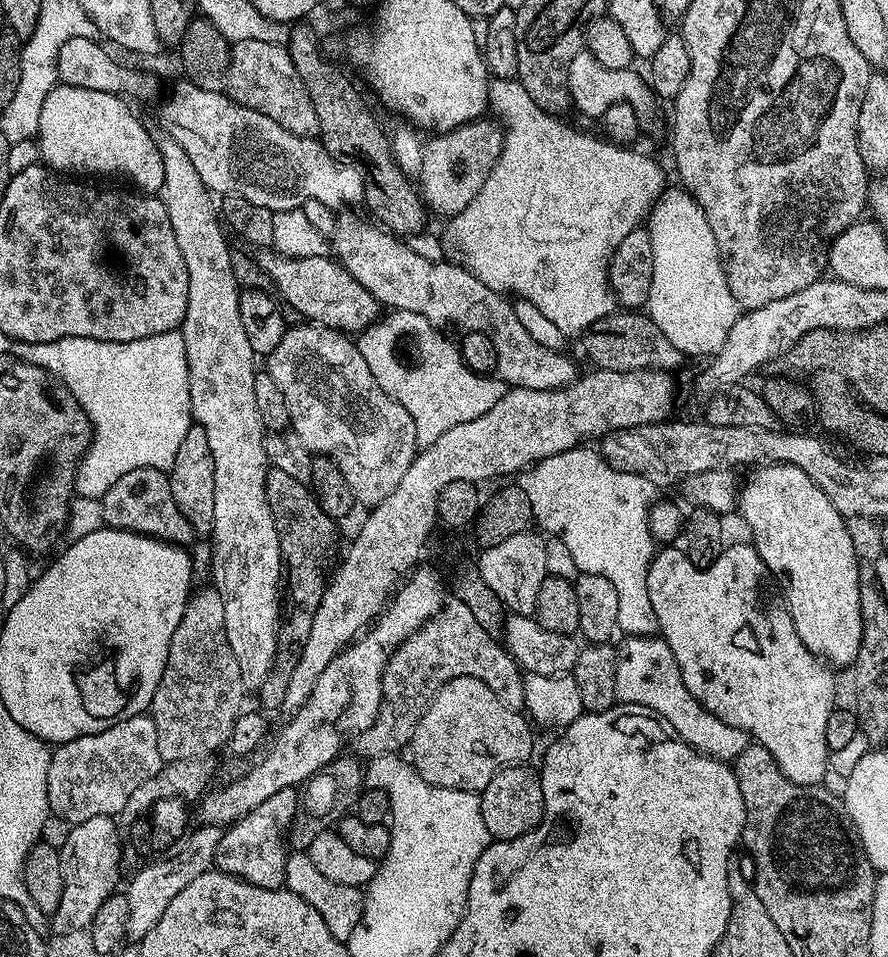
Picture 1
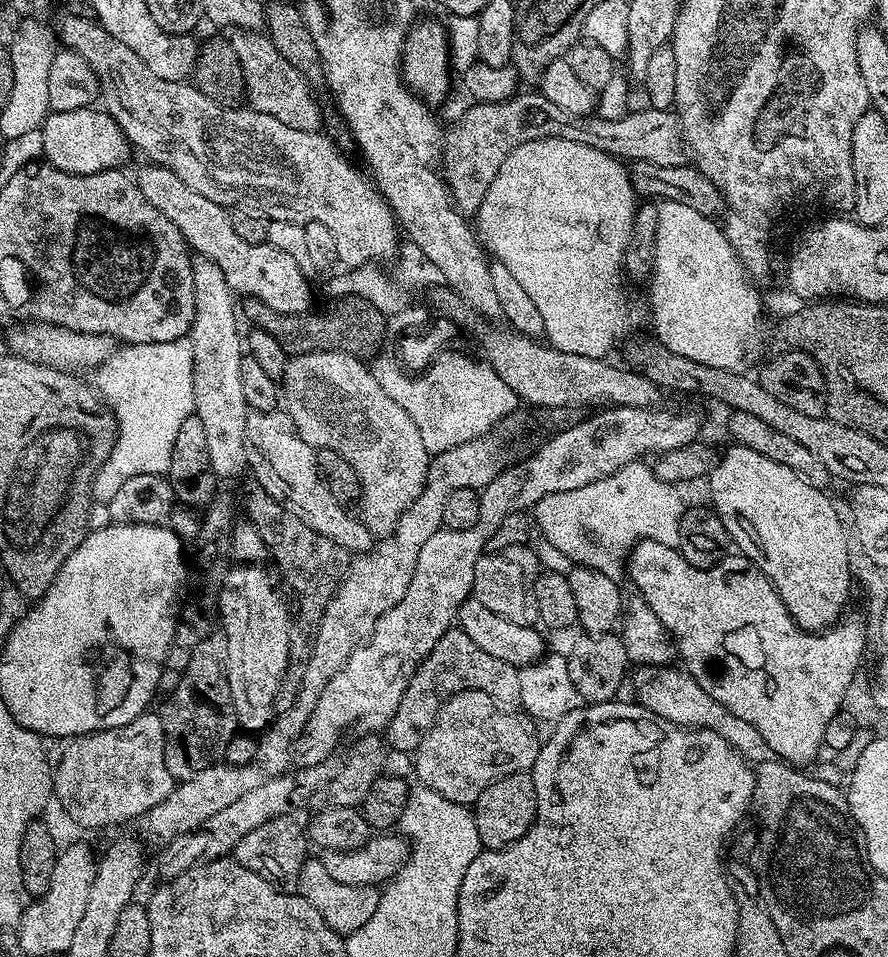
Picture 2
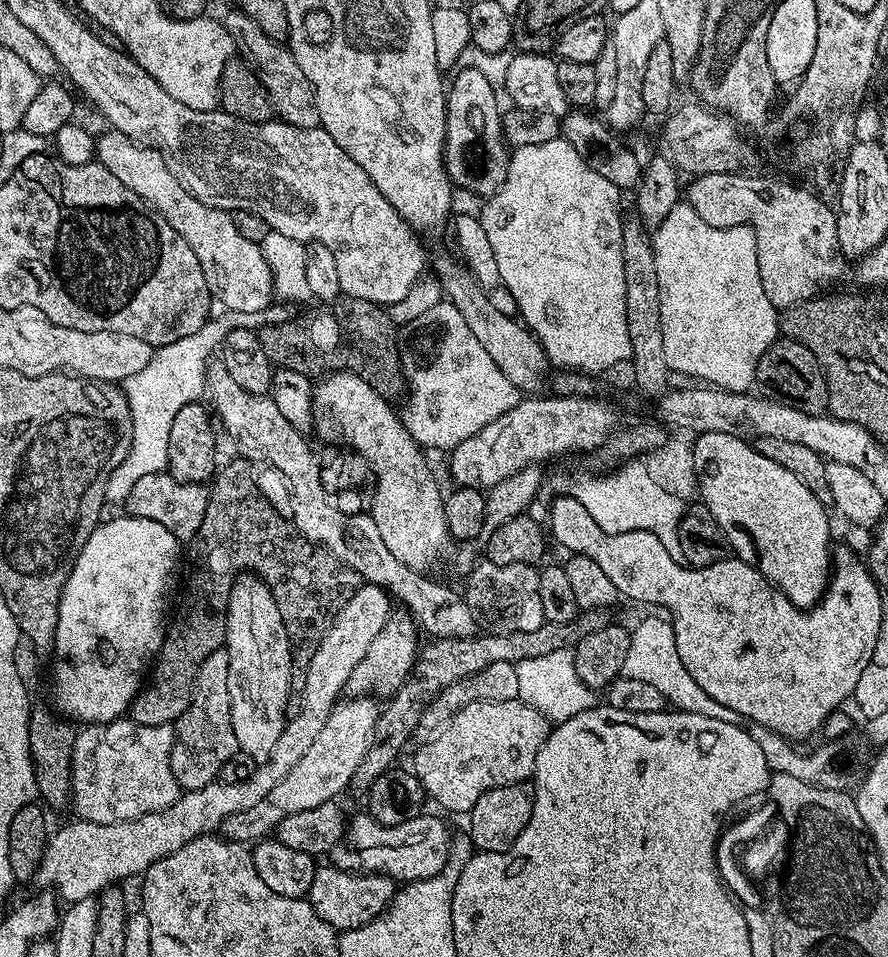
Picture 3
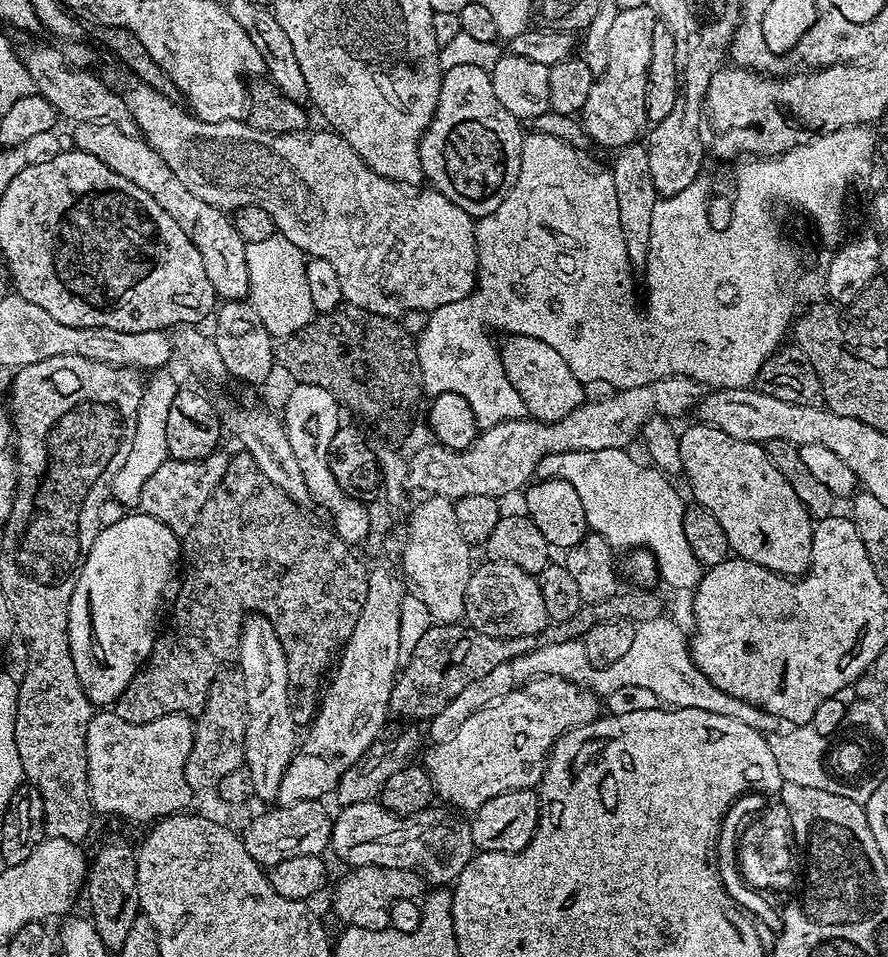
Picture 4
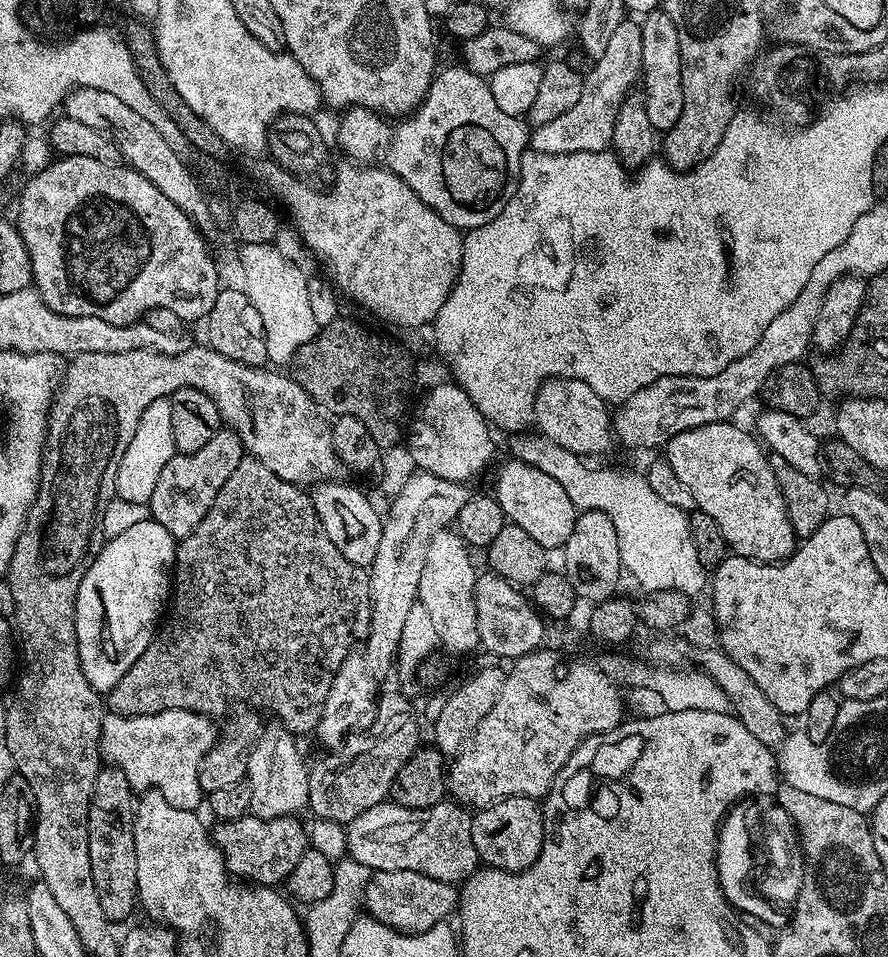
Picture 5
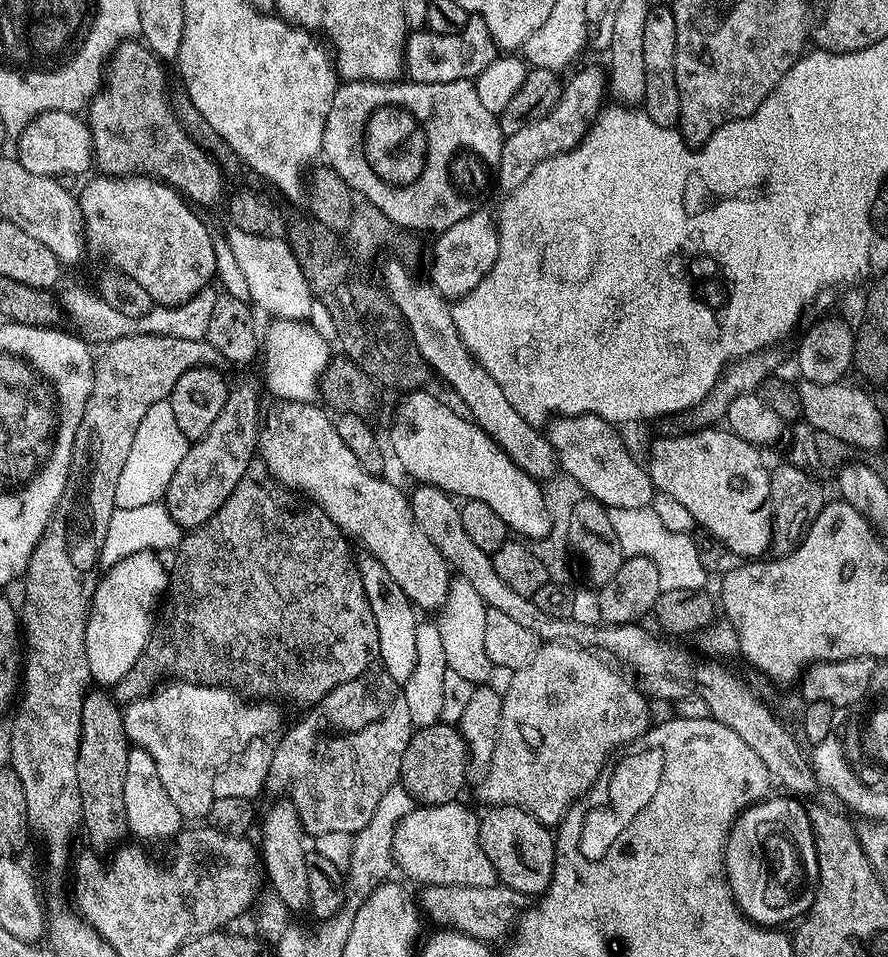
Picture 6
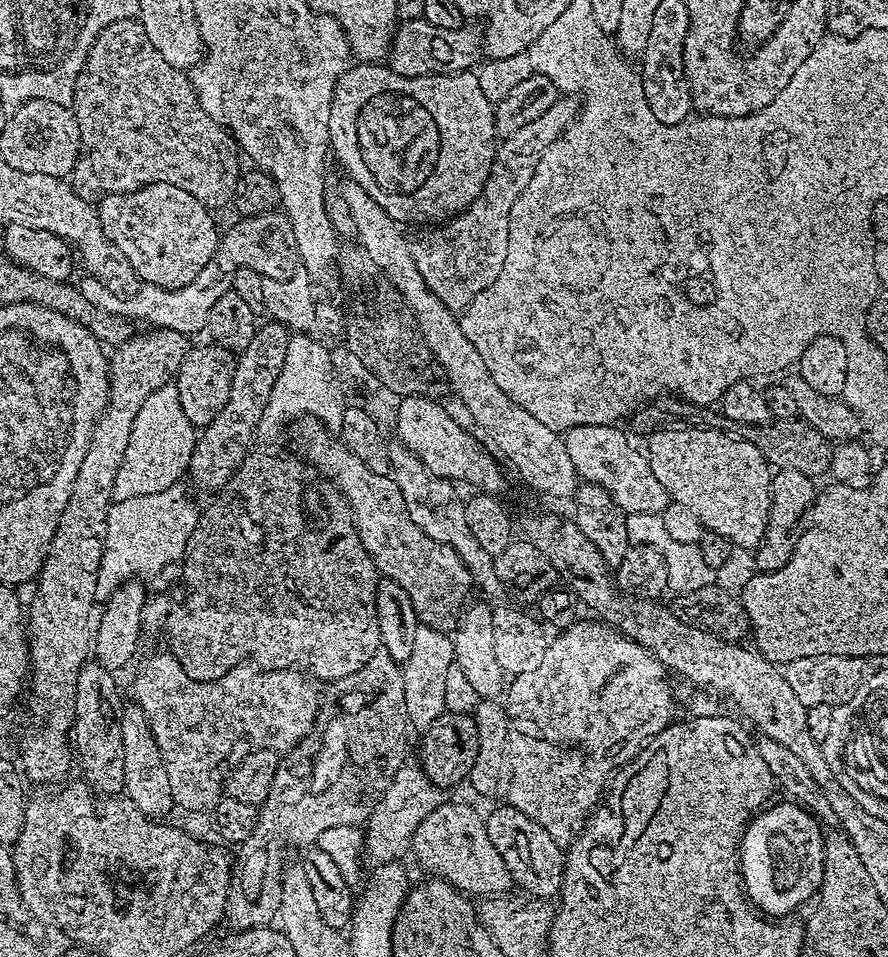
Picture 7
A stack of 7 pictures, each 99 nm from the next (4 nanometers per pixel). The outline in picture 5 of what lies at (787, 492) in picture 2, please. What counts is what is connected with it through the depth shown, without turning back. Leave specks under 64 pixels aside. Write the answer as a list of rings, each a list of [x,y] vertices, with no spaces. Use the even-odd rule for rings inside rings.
[[[736,422],[698,426],[670,438],[666,446],[666,458],[670,462],[670,470],[674,470],[678,479],[686,485],[686,490],[694,494],[696,508],[710,514],[710,518],[718,522],[722,538],[735,555],[744,556],[747,560],[757,560],[759,564],[779,564],[796,551],[798,538],[790,524],[786,502],[774,478],[774,470],[770,470],[768,465],[765,449],[761,441],[751,431],[748,432],[743,432]]]

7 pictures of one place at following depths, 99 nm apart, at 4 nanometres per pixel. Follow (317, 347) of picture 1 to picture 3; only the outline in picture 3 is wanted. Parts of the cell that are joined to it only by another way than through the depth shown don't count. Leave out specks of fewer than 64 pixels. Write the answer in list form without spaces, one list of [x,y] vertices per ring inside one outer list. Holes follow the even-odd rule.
[[[330,371],[323,378],[315,381],[312,389],[312,411],[314,413],[314,432],[329,445],[343,446],[362,454],[376,475],[376,493],[372,503],[371,515],[374,526],[382,537],[382,543],[389,548],[390,554],[398,562],[406,562],[416,572],[431,573],[432,567],[444,556],[450,545],[446,514],[444,513],[444,496],[432,477],[432,468],[428,465],[425,449],[416,443],[416,439],[406,430],[403,419],[391,408],[393,406],[384,396],[376,392],[374,386],[363,380],[354,372]]]

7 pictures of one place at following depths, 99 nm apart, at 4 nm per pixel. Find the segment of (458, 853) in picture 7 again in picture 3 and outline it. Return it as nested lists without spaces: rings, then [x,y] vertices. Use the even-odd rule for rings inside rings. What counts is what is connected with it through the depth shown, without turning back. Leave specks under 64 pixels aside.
[[[367,812],[347,821],[344,836],[332,847],[331,863],[344,872],[391,876],[397,882],[425,880],[448,864],[454,832],[438,818],[419,814],[398,825],[383,825]],[[376,826],[376,828],[366,828]]]

